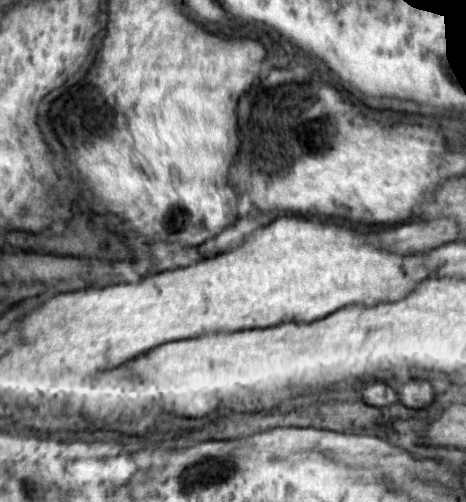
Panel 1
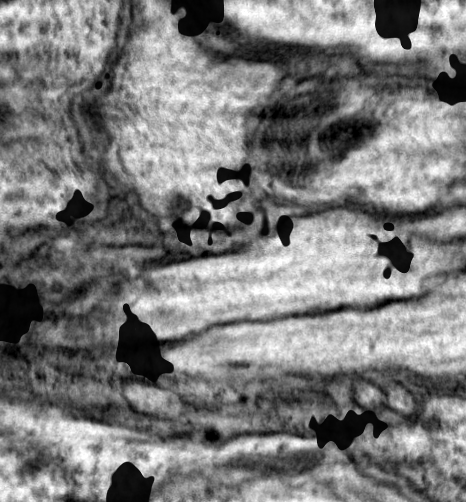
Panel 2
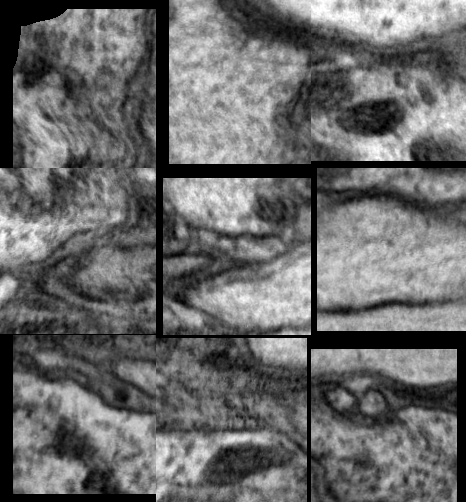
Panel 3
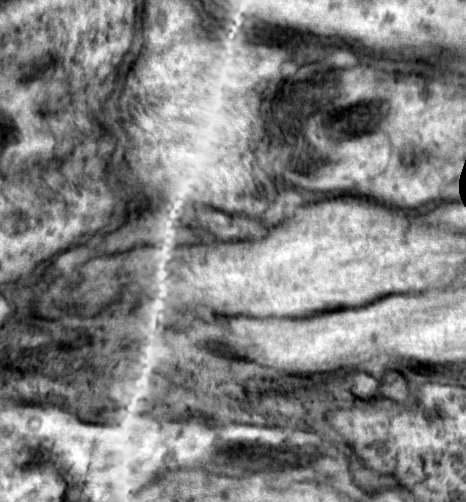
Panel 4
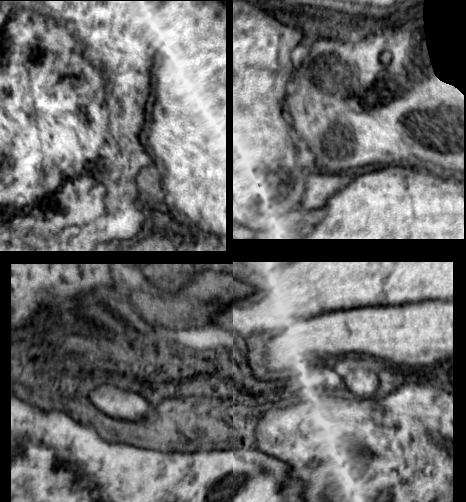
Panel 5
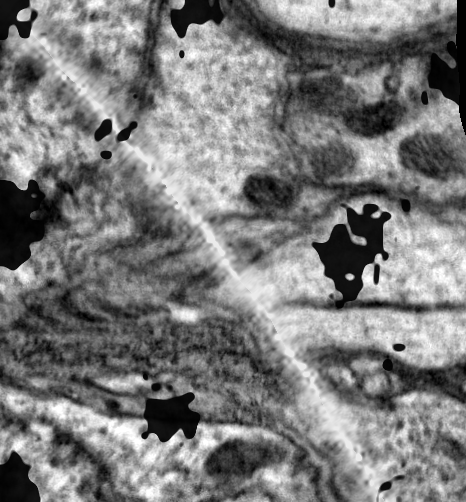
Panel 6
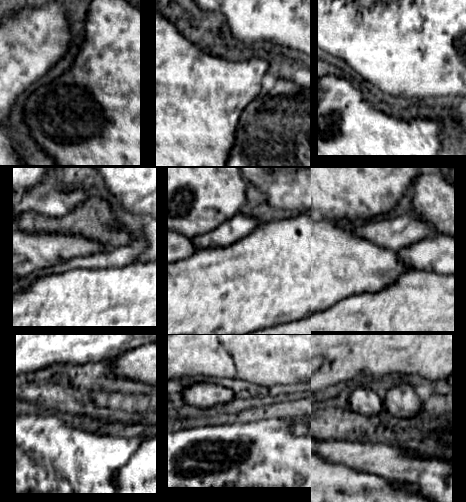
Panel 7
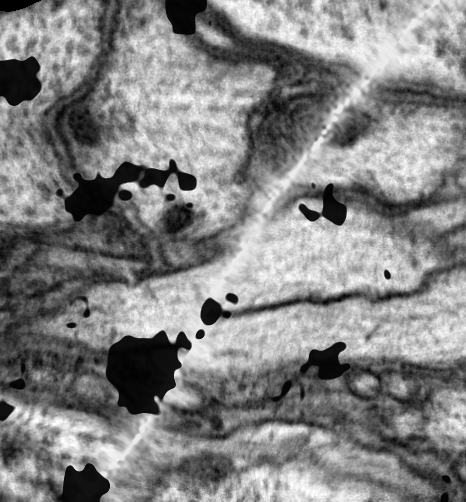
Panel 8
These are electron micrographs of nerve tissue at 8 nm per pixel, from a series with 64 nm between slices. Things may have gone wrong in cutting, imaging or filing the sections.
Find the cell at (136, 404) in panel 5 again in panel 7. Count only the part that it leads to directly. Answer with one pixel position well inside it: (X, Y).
(207, 395)

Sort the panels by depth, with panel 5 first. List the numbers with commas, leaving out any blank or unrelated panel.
5, 6, 3, 4, 2, 8, 1, 7

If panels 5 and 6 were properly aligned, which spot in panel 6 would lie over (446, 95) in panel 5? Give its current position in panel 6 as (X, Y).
(454, 120)

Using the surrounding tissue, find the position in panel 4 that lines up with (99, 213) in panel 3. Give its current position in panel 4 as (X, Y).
(91, 224)

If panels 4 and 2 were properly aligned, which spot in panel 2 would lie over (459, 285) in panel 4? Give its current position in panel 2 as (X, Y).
(457, 294)

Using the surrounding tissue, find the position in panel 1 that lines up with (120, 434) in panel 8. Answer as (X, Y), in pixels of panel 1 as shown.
(131, 443)

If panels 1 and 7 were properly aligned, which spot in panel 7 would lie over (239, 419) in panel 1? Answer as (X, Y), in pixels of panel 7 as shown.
(242, 405)

